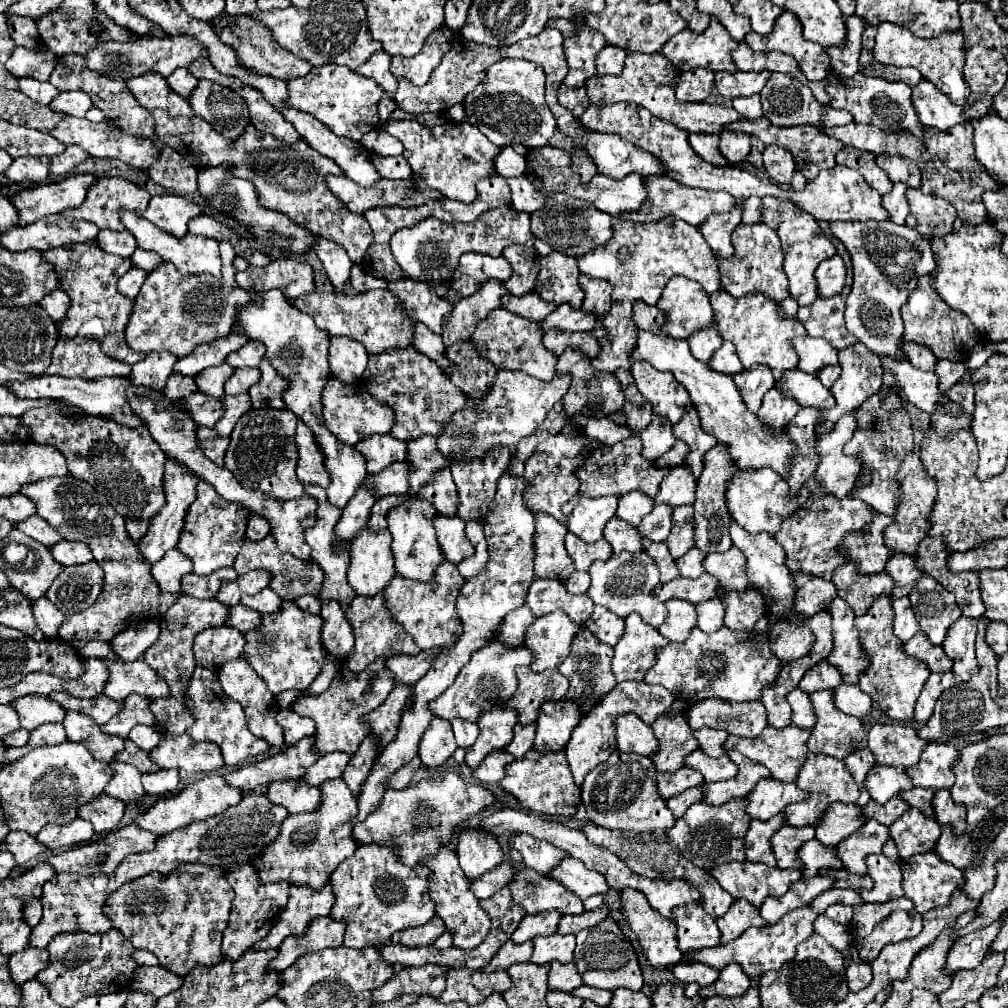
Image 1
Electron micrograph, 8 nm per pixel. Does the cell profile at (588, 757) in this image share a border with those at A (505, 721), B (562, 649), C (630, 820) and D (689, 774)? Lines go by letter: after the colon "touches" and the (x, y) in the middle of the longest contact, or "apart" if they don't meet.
A: apart
B: apart
C: touches (596, 766)
D: apart

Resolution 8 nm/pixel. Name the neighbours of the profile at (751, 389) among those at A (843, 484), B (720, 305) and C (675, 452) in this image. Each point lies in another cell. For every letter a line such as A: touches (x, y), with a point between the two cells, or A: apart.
A: apart
B: touches (763, 364)
C: apart

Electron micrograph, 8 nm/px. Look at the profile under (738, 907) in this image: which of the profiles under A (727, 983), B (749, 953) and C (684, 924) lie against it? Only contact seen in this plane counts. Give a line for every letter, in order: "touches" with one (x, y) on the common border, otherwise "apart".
A: apart
B: touches (743, 932)
C: touches (718, 930)

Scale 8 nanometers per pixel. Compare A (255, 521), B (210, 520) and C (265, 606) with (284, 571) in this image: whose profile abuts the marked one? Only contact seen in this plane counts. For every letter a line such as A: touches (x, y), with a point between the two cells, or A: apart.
A: touches (258, 539)
B: touches (238, 551)
C: touches (276, 593)

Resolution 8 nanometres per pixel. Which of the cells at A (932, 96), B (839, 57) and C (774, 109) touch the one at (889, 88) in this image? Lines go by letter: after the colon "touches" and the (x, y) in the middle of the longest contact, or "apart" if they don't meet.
A: touches (914, 109)
B: touches (844, 75)
C: touches (843, 109)

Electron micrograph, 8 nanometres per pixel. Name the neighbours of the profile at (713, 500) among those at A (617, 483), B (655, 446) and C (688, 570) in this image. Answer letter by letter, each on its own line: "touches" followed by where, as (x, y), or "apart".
A: apart
B: apart
C: touches (700, 549)

